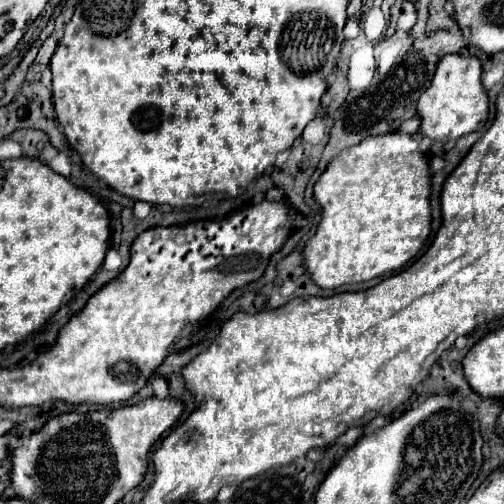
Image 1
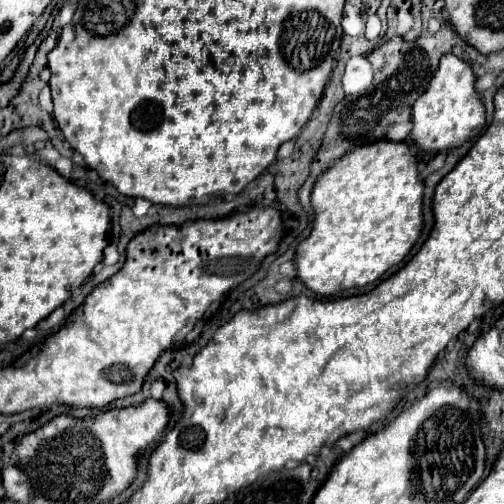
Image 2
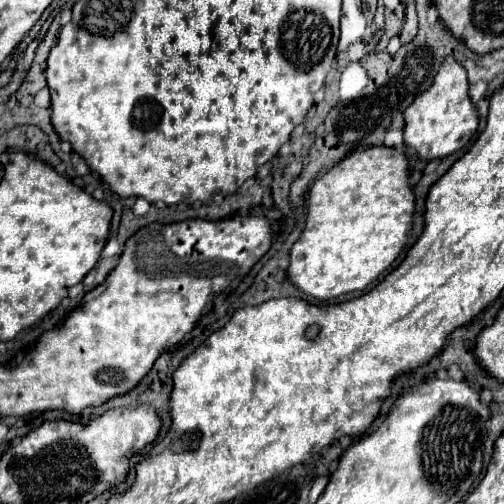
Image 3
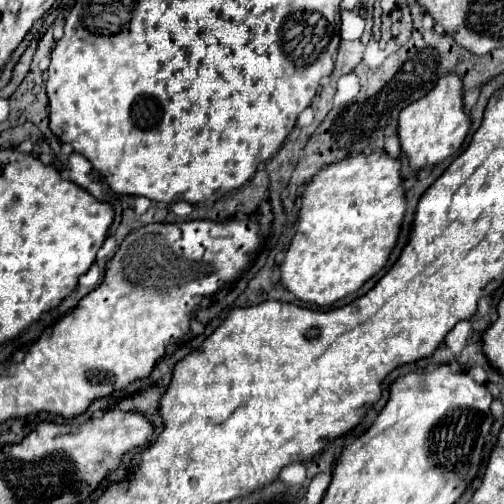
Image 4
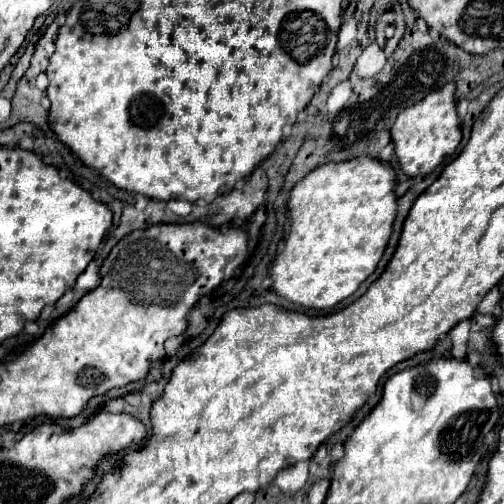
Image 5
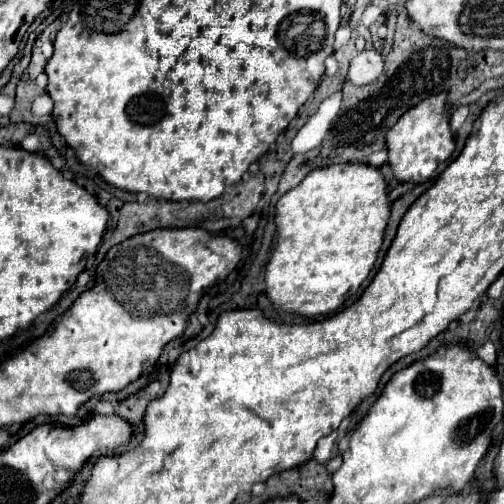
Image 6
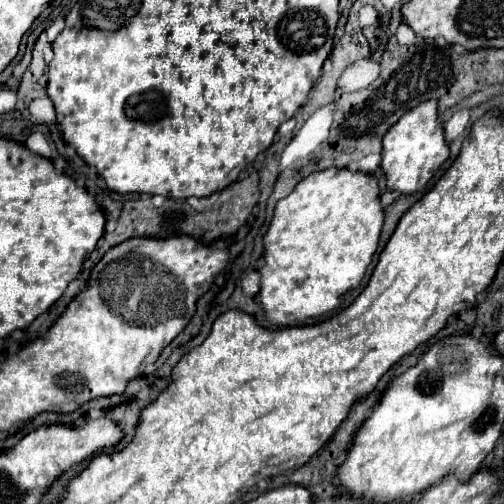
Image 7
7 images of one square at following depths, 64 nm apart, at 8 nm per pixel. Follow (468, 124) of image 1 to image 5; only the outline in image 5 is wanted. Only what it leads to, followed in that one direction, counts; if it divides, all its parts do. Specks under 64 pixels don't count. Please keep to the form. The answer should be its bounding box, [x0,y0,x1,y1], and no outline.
[392,82,462,176]

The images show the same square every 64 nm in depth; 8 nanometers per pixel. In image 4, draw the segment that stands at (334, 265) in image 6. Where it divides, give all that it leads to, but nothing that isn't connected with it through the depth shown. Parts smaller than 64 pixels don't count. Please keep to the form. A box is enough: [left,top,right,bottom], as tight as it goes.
[280,152,406,306]

